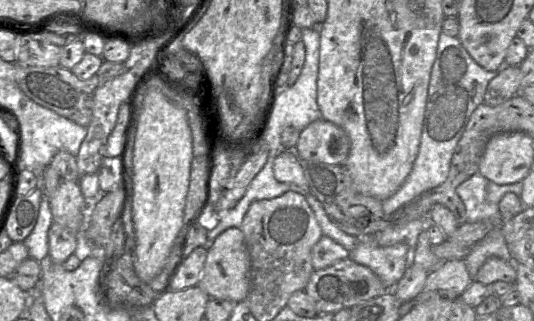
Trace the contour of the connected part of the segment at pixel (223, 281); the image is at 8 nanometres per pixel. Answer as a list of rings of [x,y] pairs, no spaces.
[[[228,228],[206,246],[208,255],[198,287],[210,298],[239,303],[246,299],[250,287],[251,263],[241,228]]]

